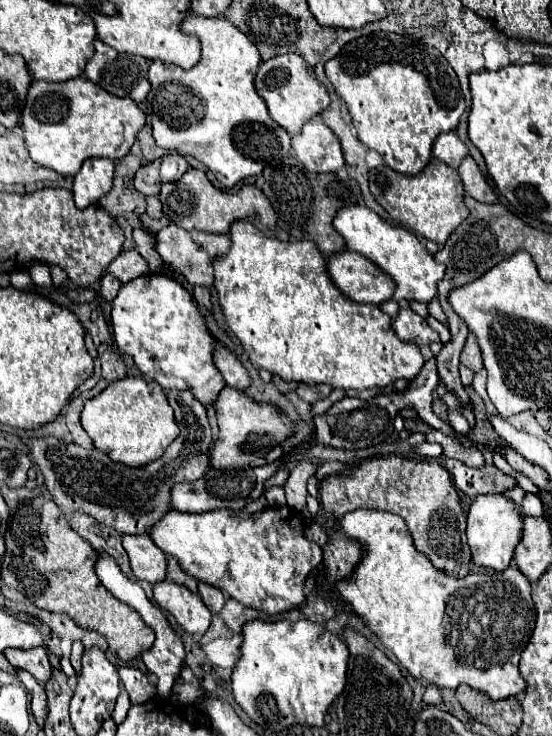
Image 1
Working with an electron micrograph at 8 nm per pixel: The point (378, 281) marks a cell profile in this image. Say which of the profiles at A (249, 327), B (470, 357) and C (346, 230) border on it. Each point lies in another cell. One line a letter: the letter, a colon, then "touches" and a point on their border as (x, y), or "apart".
A: touches (343, 291)
B: apart
C: touches (378, 267)

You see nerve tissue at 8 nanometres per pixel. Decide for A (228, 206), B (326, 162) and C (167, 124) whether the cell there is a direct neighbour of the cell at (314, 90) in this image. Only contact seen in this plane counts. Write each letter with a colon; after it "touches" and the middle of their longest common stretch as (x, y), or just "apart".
A: apart
B: touches (303, 125)
C: touches (266, 103)

